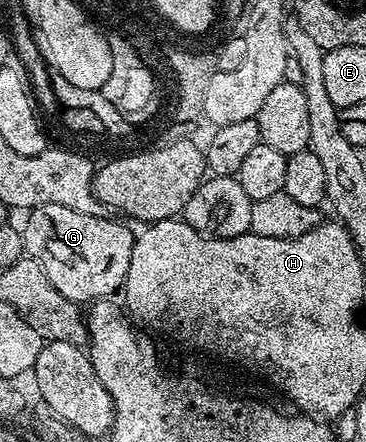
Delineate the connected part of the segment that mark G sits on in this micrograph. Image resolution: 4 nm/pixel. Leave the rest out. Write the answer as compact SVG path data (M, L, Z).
M41 205L32 207L26 212L27 224L22 224L24 252L41 269L45 269L45 277L53 281L53 289L61 293L69 301L80 305L90 305L97 299L105 299L122 288L123 279L129 273L129 257L133 257L133 245L136 232L130 231L123 223L115 219L107 219L103 215L77 213L77 209L65 209L65 205Z

